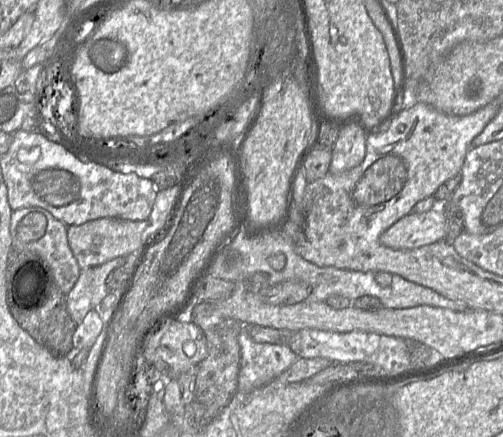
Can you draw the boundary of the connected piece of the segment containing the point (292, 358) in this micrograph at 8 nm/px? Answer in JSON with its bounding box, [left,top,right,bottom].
[238,327,298,393]

